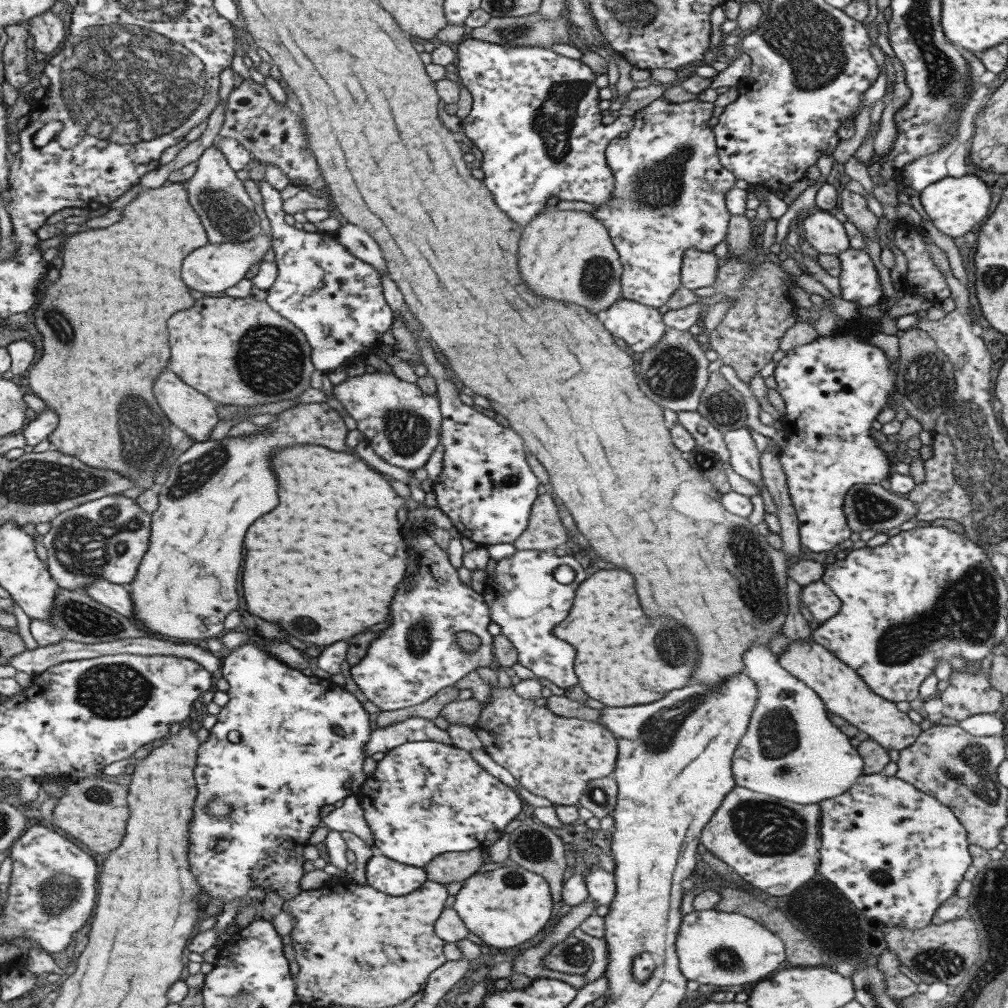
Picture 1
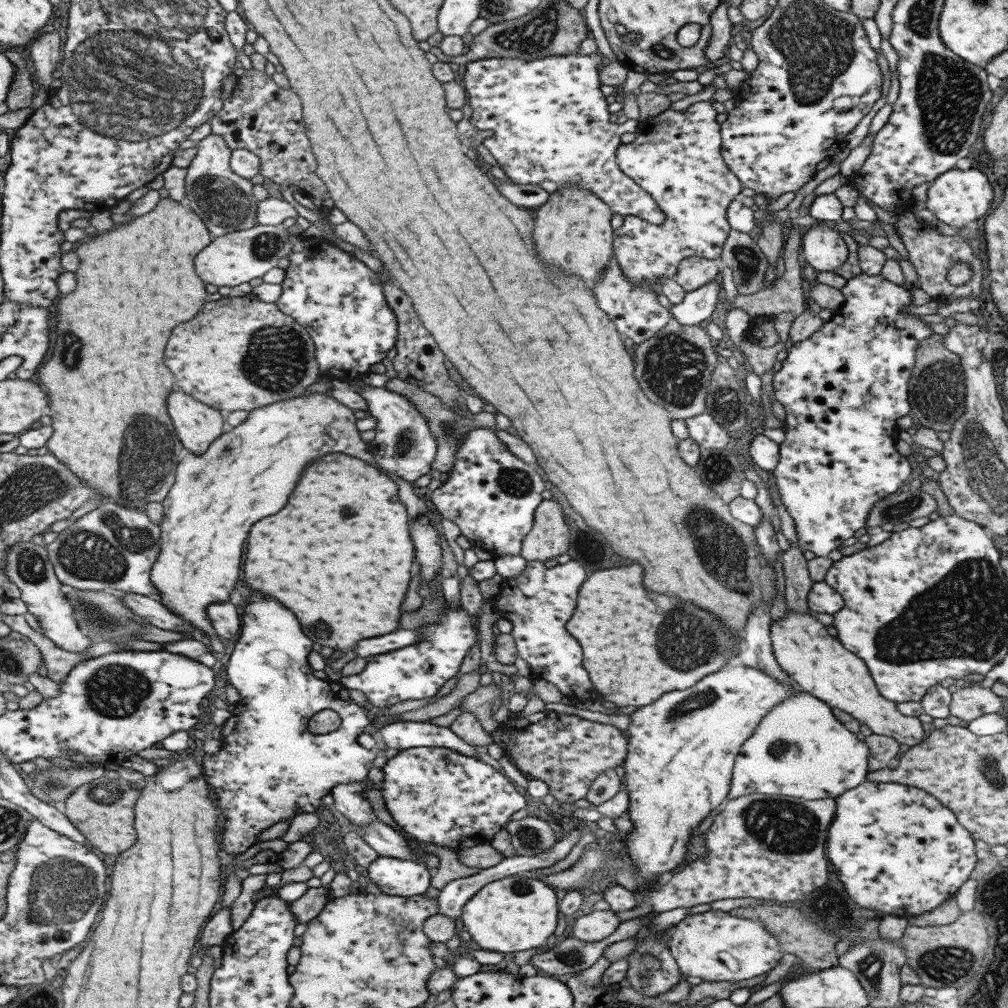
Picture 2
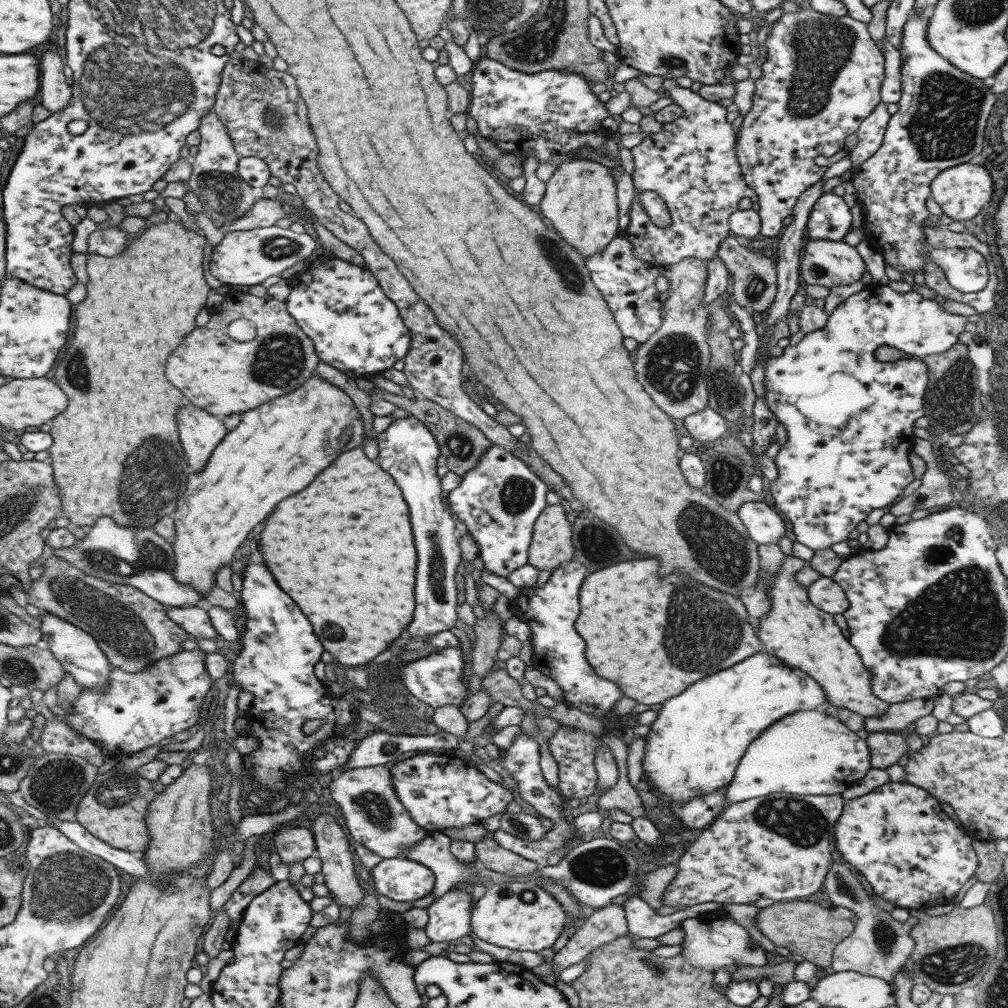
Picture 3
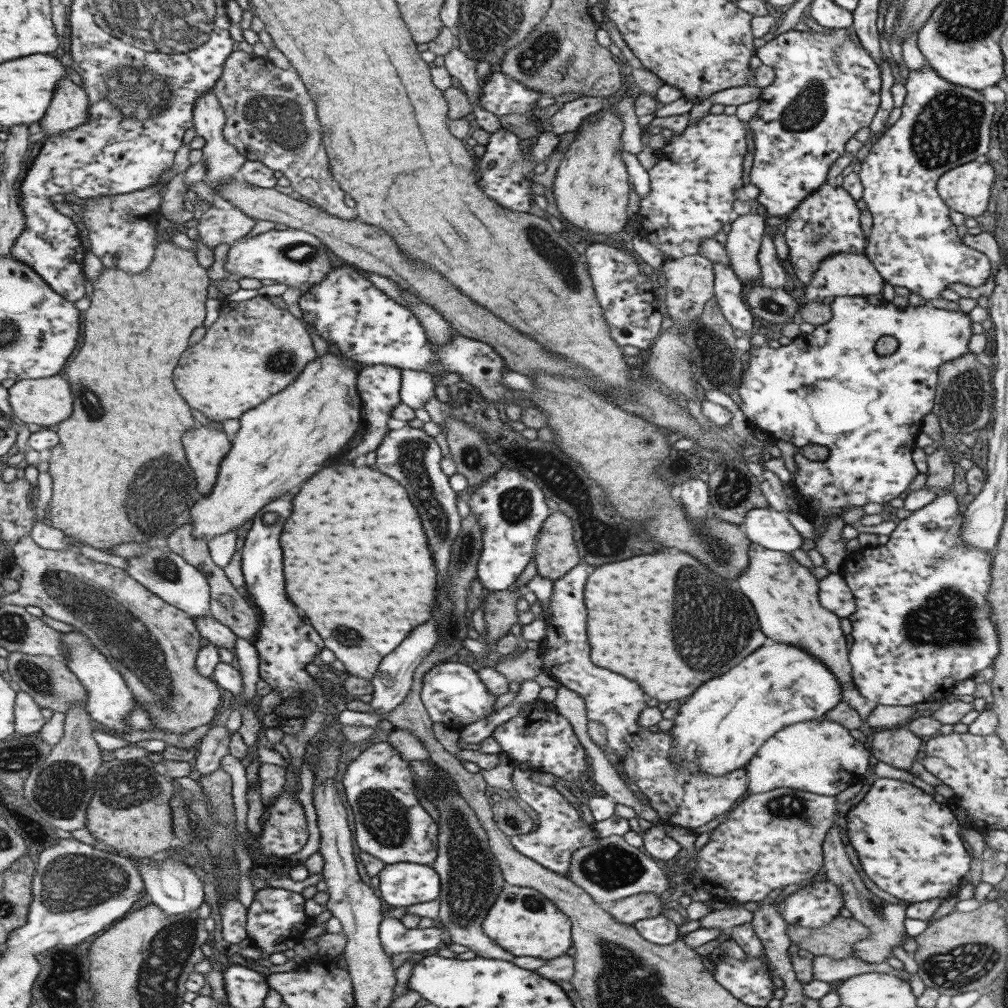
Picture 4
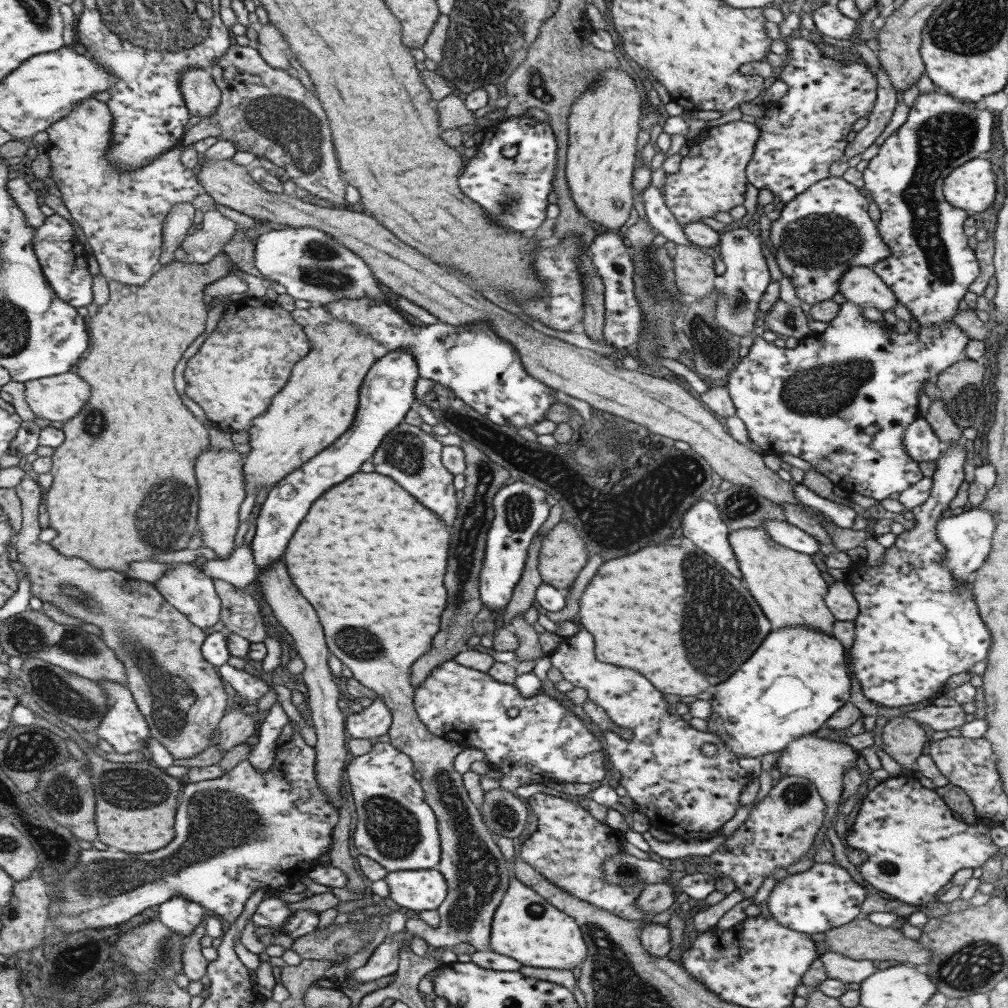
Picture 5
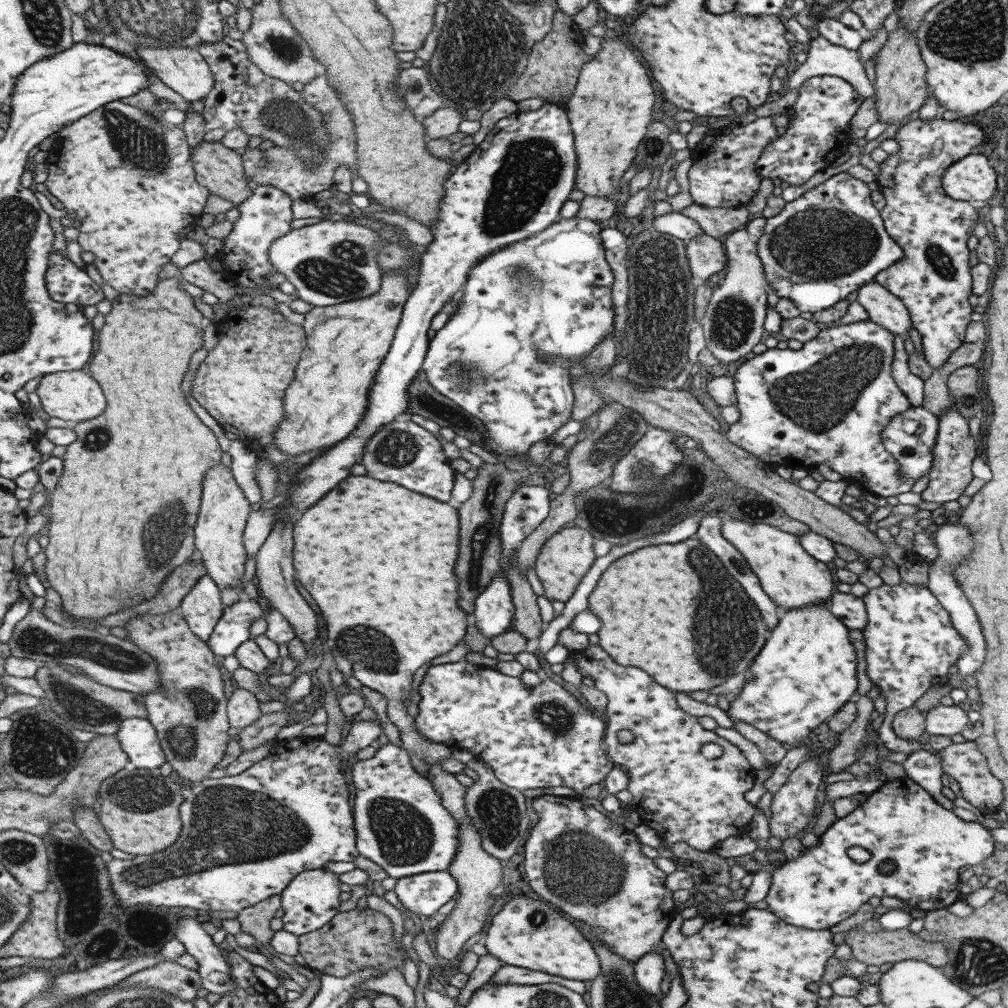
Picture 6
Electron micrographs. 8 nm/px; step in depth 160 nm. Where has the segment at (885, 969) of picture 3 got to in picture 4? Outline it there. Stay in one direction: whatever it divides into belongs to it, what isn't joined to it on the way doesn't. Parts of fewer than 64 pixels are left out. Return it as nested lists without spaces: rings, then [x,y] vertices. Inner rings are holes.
[[[831,825],[827,831],[822,844],[823,864],[822,870],[825,871],[825,879],[832,882],[841,893],[842,906],[851,912],[851,918],[860,922],[865,928],[868,928],[868,937],[865,940],[857,941],[852,944],[852,956],[867,962],[868,964],[879,964],[885,962],[885,958],[892,956],[891,950],[895,946],[901,946],[904,940],[908,937],[905,934],[905,905],[887,903],[881,900],[879,896],[871,894],[865,887],[862,878],[857,871],[853,869],[851,862],[847,859],[847,854],[843,849],[844,838],[839,835],[837,825]]]

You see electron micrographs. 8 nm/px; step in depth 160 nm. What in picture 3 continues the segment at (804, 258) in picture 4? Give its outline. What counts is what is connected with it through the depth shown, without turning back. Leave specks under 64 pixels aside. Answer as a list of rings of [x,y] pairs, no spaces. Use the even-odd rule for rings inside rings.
[[[828,191],[823,193],[811,208],[806,220],[805,241],[825,239],[842,241],[851,230],[850,209],[843,199]]]

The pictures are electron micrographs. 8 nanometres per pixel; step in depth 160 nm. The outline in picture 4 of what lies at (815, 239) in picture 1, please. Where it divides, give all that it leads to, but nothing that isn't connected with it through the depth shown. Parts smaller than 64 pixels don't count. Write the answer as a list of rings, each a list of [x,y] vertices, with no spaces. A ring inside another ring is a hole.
[[[836,252],[819,261],[818,267],[811,282],[805,287],[804,294],[808,301],[821,300],[825,297],[858,296],[866,298],[867,295],[881,292],[883,280],[875,271],[873,263],[864,253]]]

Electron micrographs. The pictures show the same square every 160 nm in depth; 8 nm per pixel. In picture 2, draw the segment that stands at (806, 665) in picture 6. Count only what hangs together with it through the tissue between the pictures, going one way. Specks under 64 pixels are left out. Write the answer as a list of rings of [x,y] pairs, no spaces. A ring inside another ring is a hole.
[[[732,665],[731,668],[723,668],[723,670],[716,670],[708,676],[703,676],[694,686],[687,688],[686,690],[677,690],[673,692],[667,692],[661,695],[657,700],[654,700],[651,704],[646,704],[642,707],[637,707],[636,710],[629,715],[629,724],[624,732],[629,734],[628,738],[628,752],[626,754],[623,765],[623,788],[627,793],[628,805],[626,808],[626,818],[631,821],[632,829],[627,832],[627,838],[625,846],[627,848],[627,854],[631,859],[631,862],[635,864],[636,875],[642,880],[643,884],[646,884],[644,889],[639,892],[634,892],[637,902],[643,900],[643,897],[647,897],[651,891],[655,891],[659,885],[666,881],[666,877],[673,870],[677,870],[680,862],[685,860],[685,854],[687,854],[687,848],[685,844],[688,843],[689,838],[696,832],[697,826],[702,822],[704,818],[710,816],[710,812],[714,809],[719,809],[727,793],[729,792],[732,766],[734,759],[738,756],[739,748],[744,740],[747,740],[748,736],[751,736],[753,730],[757,726],[757,723],[761,720],[761,717],[771,708],[774,707],[780,700],[785,700],[787,697],[793,696],[797,690],[791,685],[781,685],[777,683],[775,679],[767,676],[764,672],[757,670],[756,668],[749,668],[748,666]]]

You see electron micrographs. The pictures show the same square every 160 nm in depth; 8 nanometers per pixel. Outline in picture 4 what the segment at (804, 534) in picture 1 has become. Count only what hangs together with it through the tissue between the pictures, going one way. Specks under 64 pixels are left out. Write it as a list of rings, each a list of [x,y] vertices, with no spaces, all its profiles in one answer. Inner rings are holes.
[[[836,296],[828,304],[830,308],[831,318],[825,324],[817,325],[809,334],[797,335],[788,345],[780,345],[778,348],[770,348],[767,344],[762,344],[759,347],[753,347],[749,351],[749,362],[743,367],[740,383],[736,388],[734,398],[741,401],[739,410],[745,416],[746,422],[753,429],[761,429],[768,432],[770,436],[769,442],[783,440],[789,442],[797,448],[801,448],[806,444],[818,444],[825,446],[828,450],[827,458],[823,461],[813,461],[804,457],[801,453],[793,454],[797,471],[790,474],[789,483],[793,486],[794,499],[799,499],[799,512],[813,526],[812,539],[818,538],[818,535],[824,530],[824,526],[820,523],[820,516],[840,516],[843,510],[850,506],[865,506],[869,504],[885,504],[893,498],[897,498],[899,494],[905,493],[907,486],[911,484],[911,480],[919,473],[919,468],[912,461],[912,450],[914,449],[915,437],[921,429],[923,417],[930,412],[933,406],[935,387],[937,384],[938,368],[948,360],[953,360],[963,353],[968,352],[968,340],[971,334],[971,321],[967,314],[963,311],[951,311],[941,308],[935,308],[929,304],[924,305],[906,305],[905,308],[898,308],[889,301],[884,301],[878,305],[868,303],[863,297],[858,296]],[[880,336],[893,336],[898,342],[898,347],[894,353],[886,356],[880,356],[873,351],[875,341]]]

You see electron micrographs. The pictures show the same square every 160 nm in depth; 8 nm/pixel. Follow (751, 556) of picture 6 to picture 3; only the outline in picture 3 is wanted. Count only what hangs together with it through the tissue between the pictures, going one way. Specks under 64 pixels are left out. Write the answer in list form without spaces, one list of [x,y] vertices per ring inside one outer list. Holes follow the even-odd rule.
[[[786,555],[770,584],[769,611],[765,617],[761,617],[756,635],[763,652],[804,672],[809,679],[819,683],[828,705],[850,710],[864,719],[881,716],[889,703],[871,694],[871,673],[863,666],[857,652],[846,640],[846,634],[835,625],[833,616],[815,608],[809,602],[806,587],[794,579],[794,572],[805,564],[807,562],[800,558]]]

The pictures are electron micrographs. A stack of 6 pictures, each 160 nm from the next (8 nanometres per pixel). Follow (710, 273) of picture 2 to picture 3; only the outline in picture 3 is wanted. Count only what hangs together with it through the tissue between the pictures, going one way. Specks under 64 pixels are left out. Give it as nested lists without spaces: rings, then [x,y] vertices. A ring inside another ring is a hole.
[[[687,258],[658,269],[669,284],[662,300],[662,321],[659,328],[635,350],[632,367],[641,388],[670,419],[685,419],[708,406],[706,370],[710,350],[706,343],[708,310],[702,304],[707,280],[706,261]]]

